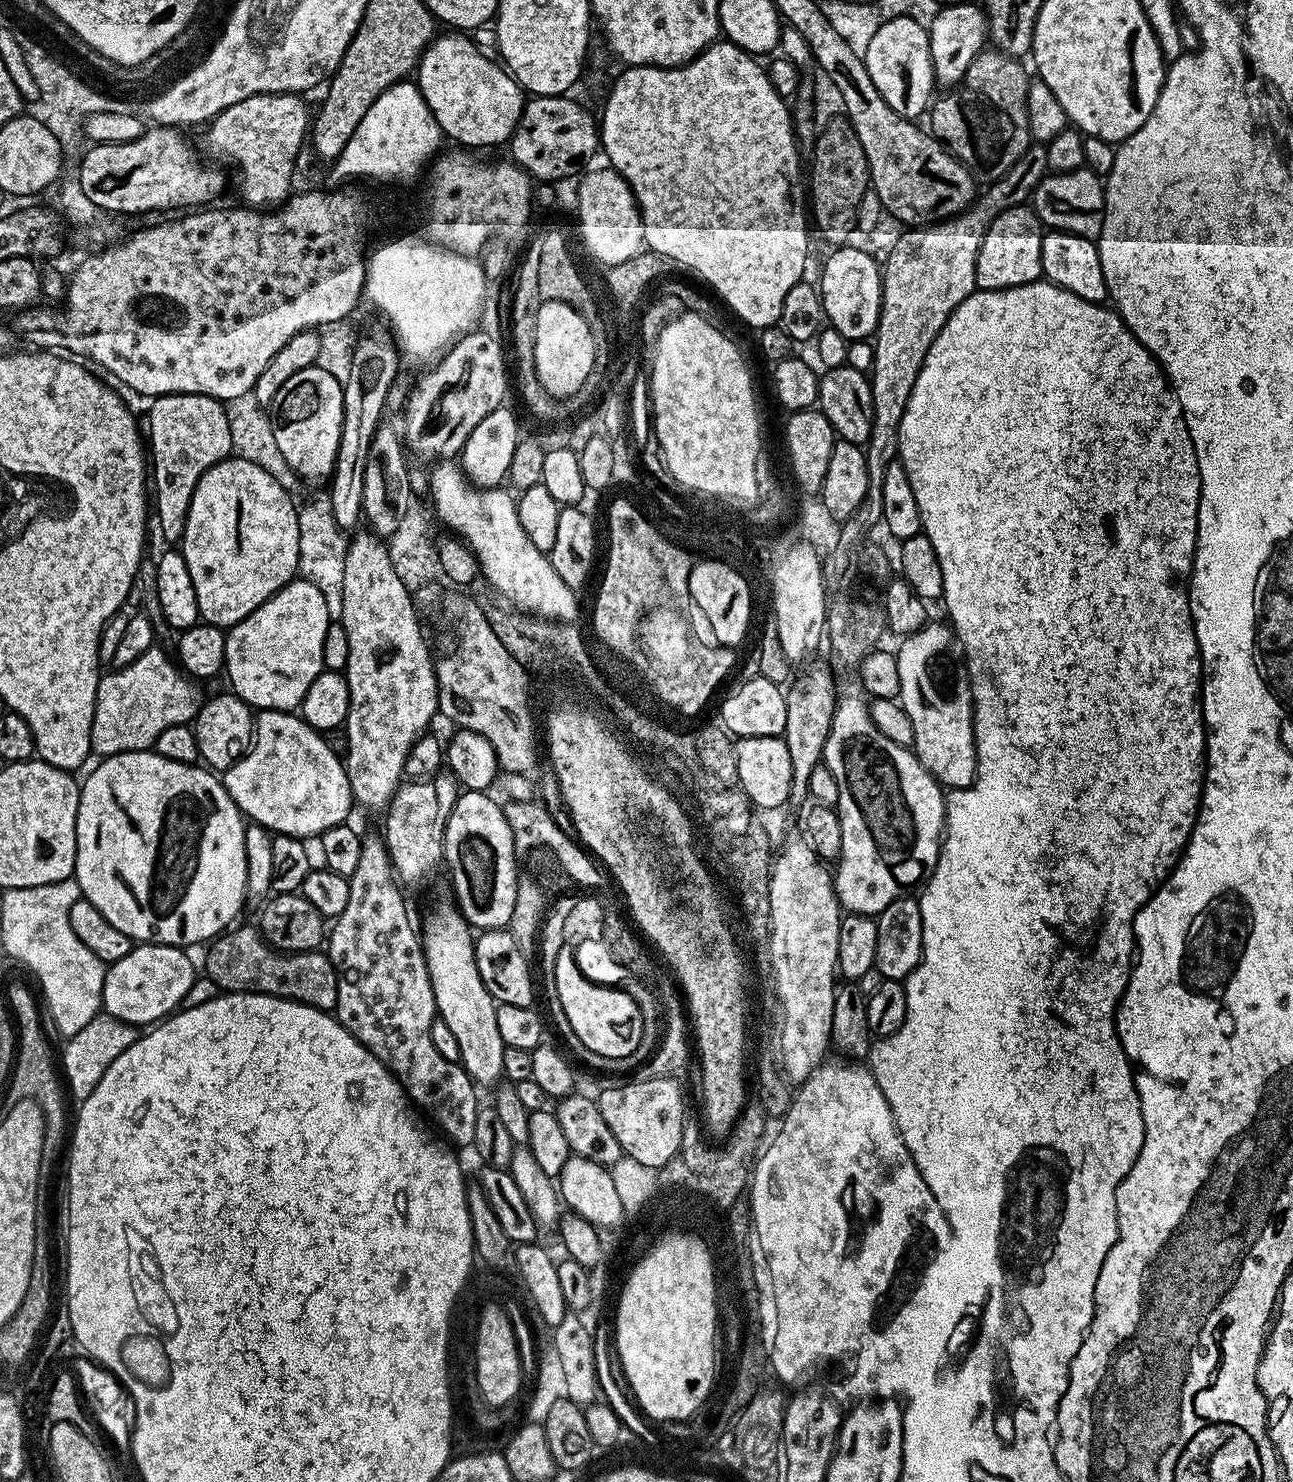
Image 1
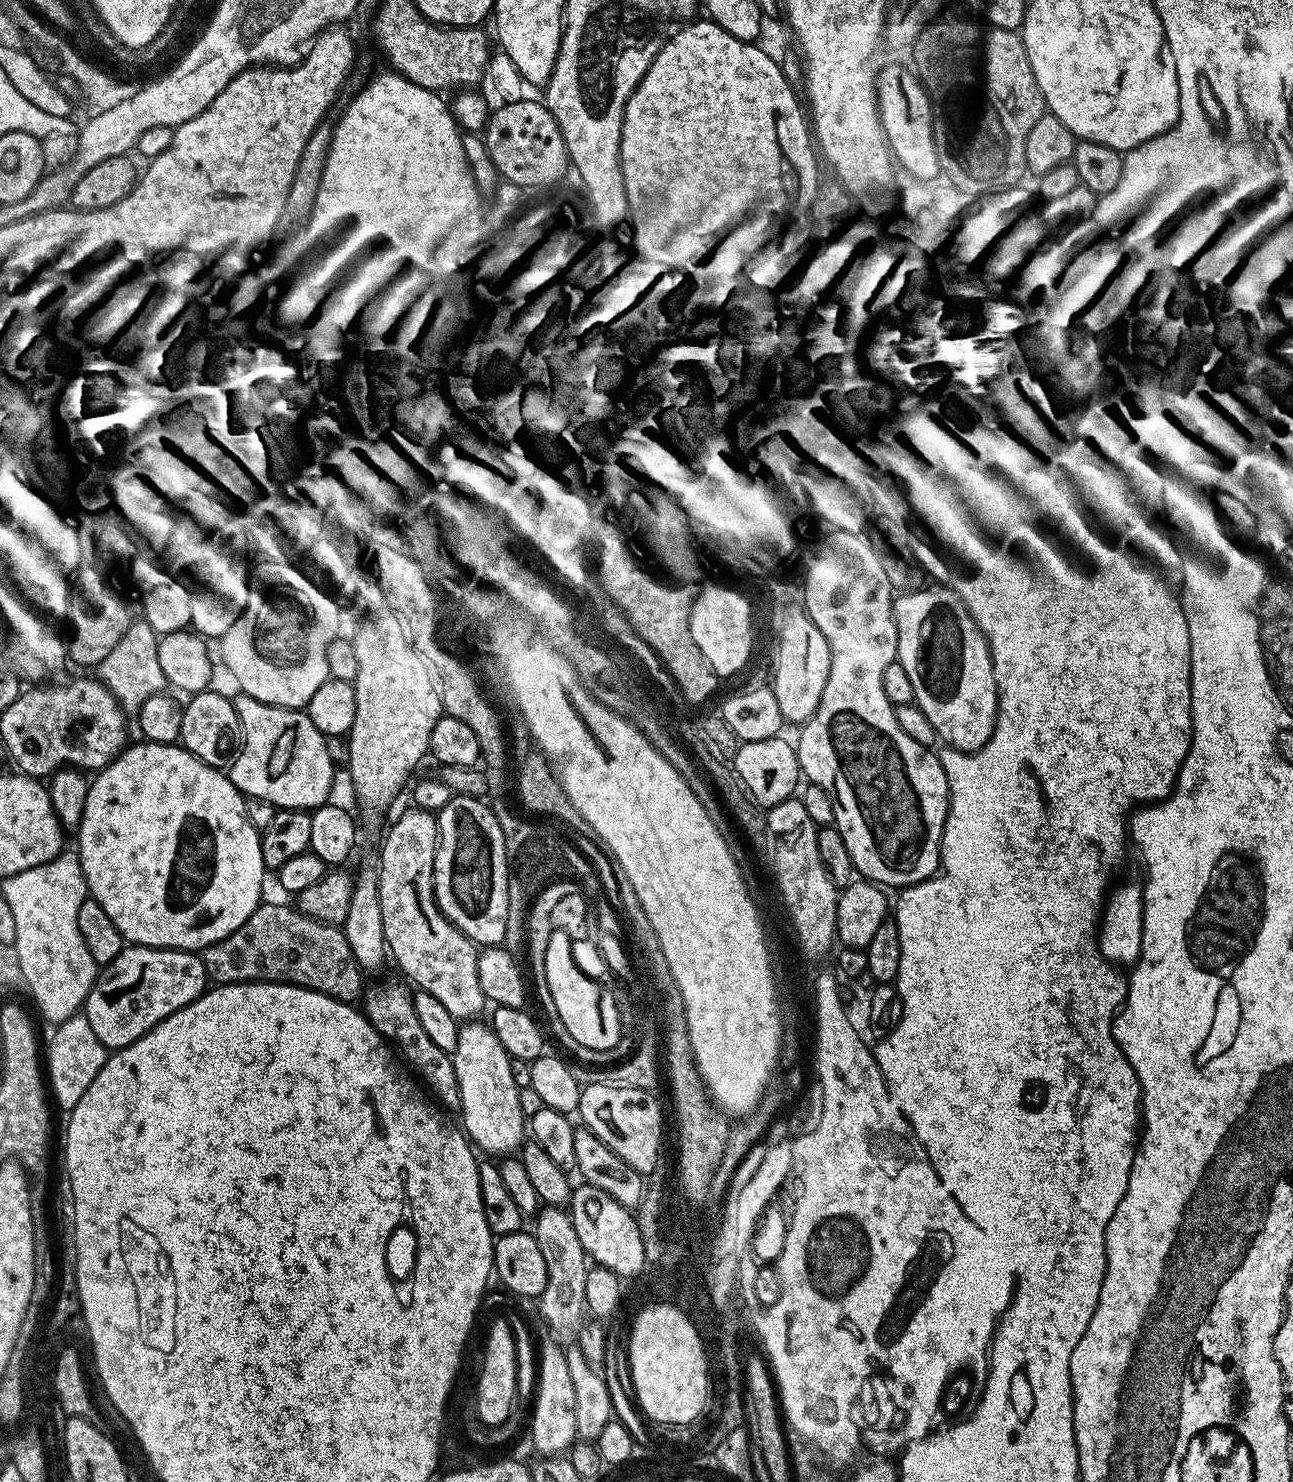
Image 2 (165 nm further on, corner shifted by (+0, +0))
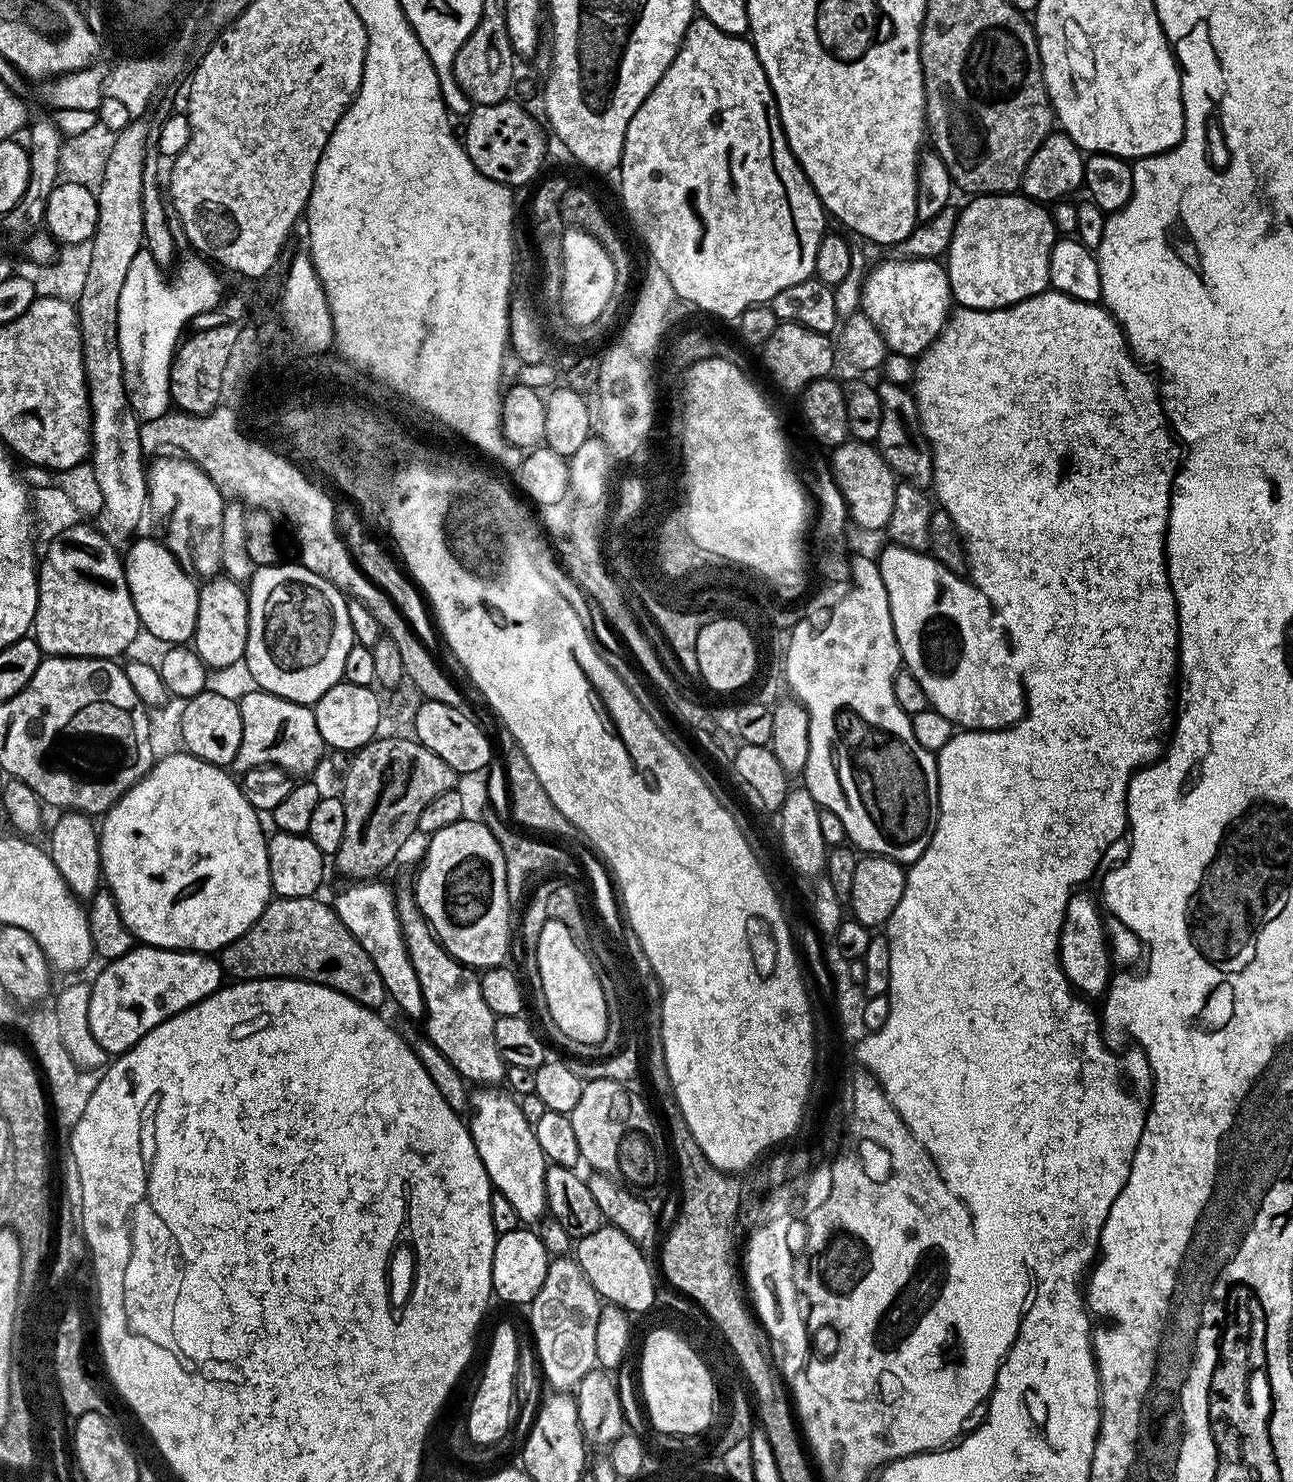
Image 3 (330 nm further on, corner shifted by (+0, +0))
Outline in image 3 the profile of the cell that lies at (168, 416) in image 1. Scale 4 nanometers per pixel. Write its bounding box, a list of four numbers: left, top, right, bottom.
[147,454,226,578]

